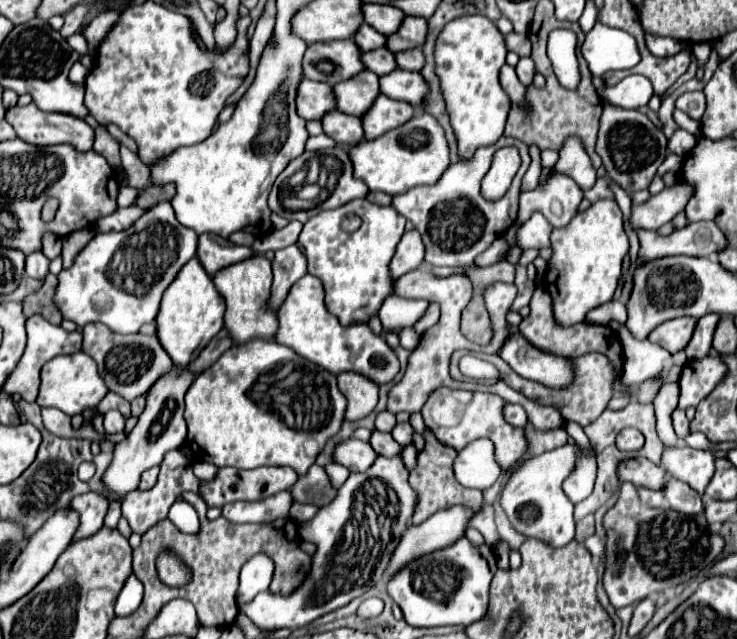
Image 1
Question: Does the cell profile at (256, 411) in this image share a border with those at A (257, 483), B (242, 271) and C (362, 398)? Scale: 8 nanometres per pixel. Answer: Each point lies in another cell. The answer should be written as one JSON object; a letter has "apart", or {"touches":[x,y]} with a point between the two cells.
{"A":{"touches":[261,465]},"B":{"touches":[252,339]},"C":{"touches":[343,395]}}

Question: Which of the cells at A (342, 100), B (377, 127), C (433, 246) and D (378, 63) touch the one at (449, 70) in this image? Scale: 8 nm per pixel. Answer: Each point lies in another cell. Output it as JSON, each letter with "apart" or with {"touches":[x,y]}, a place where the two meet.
{"A":"apart","B":"apart","C":{"touches":[479,148]},"D":"apart"}

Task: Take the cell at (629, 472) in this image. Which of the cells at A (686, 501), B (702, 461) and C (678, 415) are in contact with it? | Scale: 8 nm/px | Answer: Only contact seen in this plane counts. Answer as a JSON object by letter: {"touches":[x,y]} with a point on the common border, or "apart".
{"A":{"touches":[664,482]},"B":{"touches":[664,468]},"C":"apart"}

